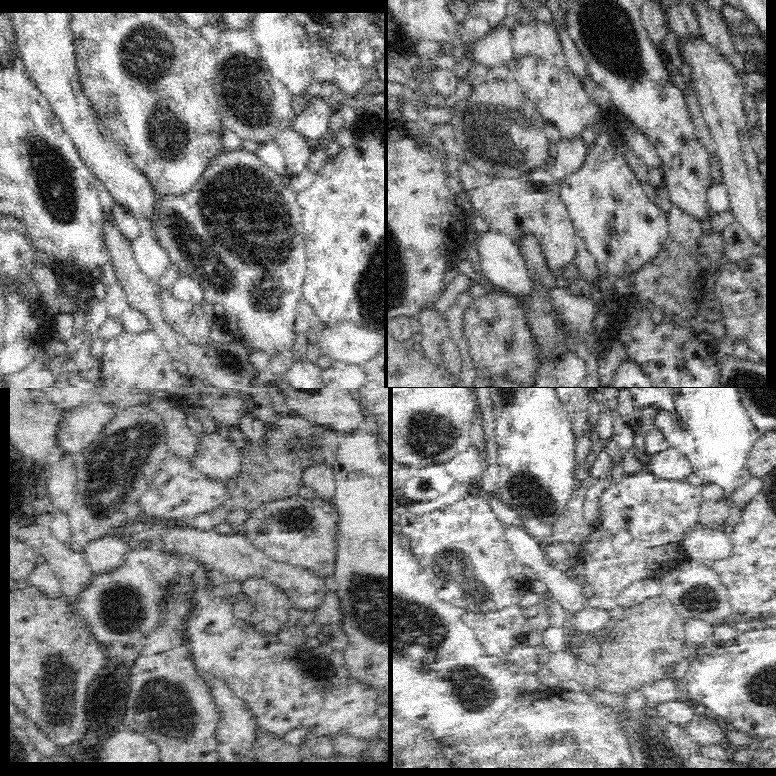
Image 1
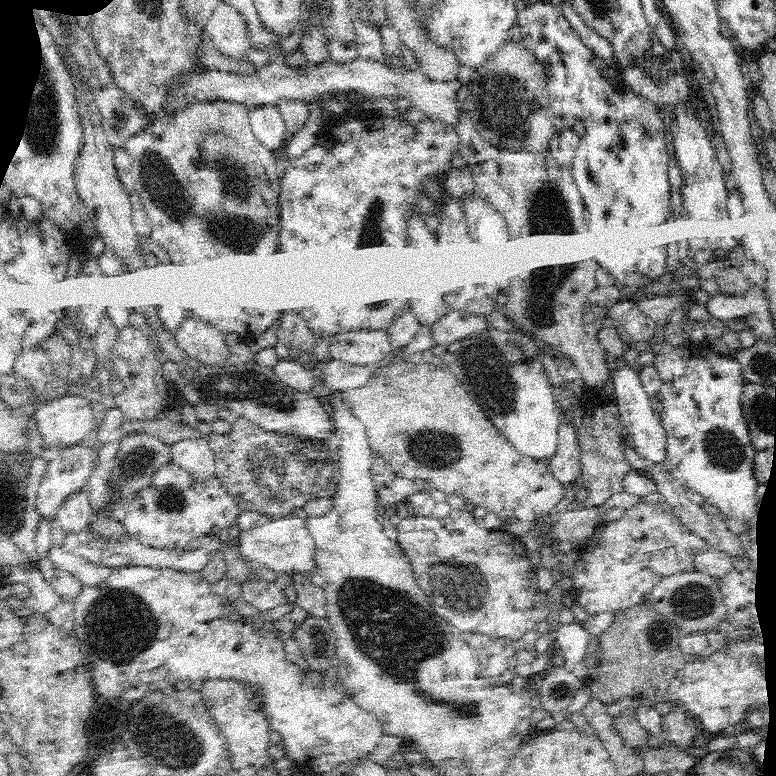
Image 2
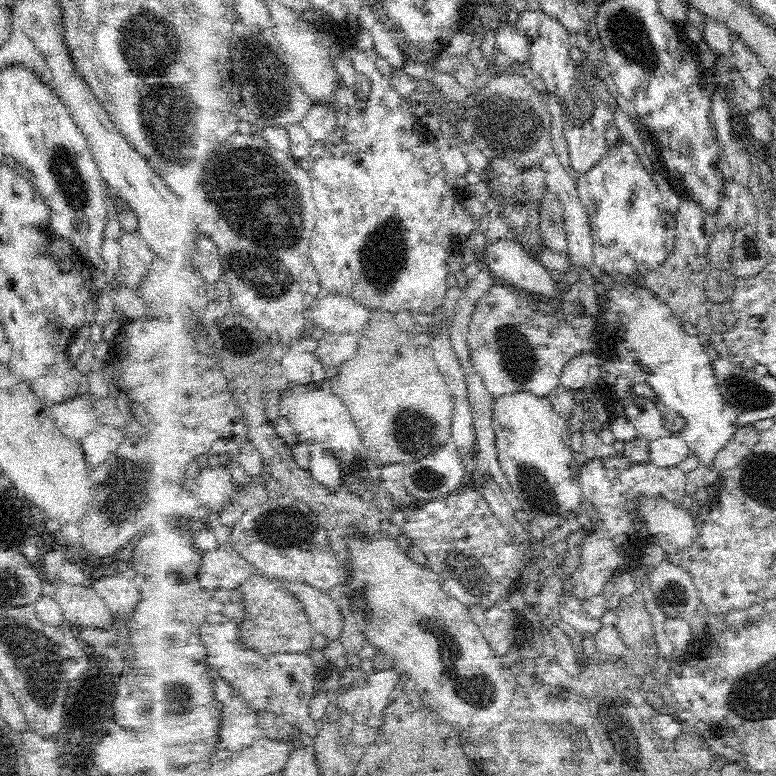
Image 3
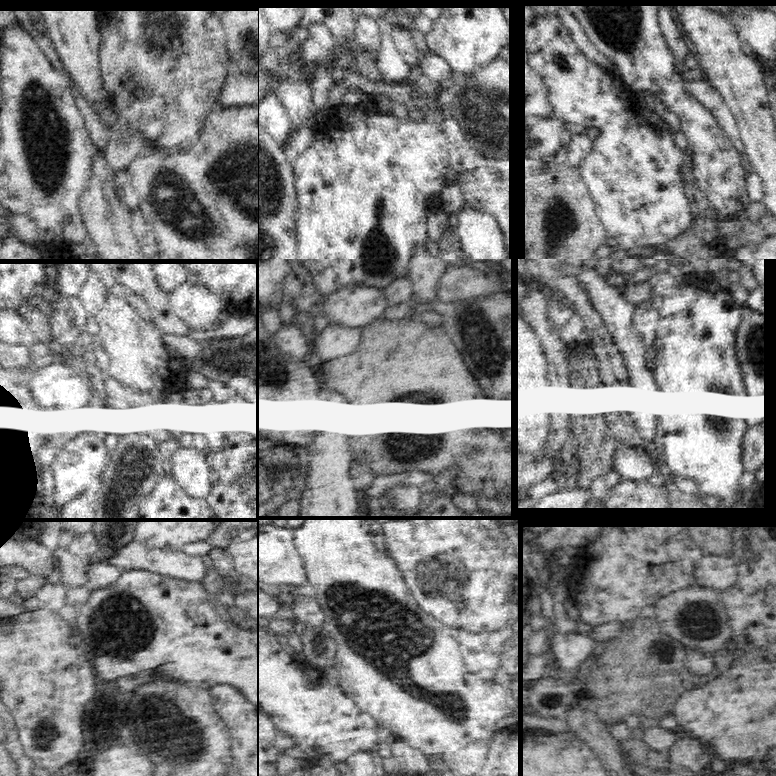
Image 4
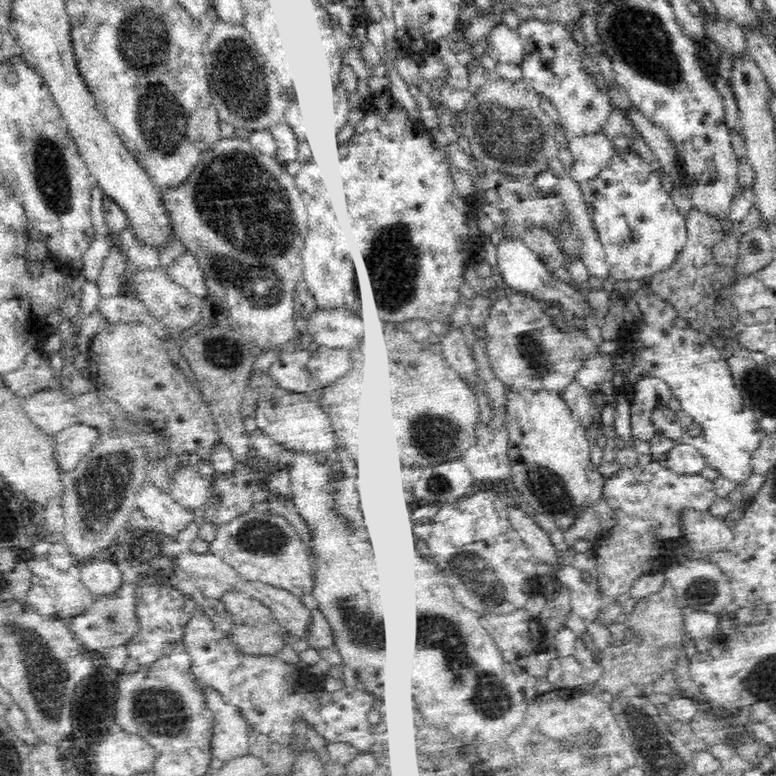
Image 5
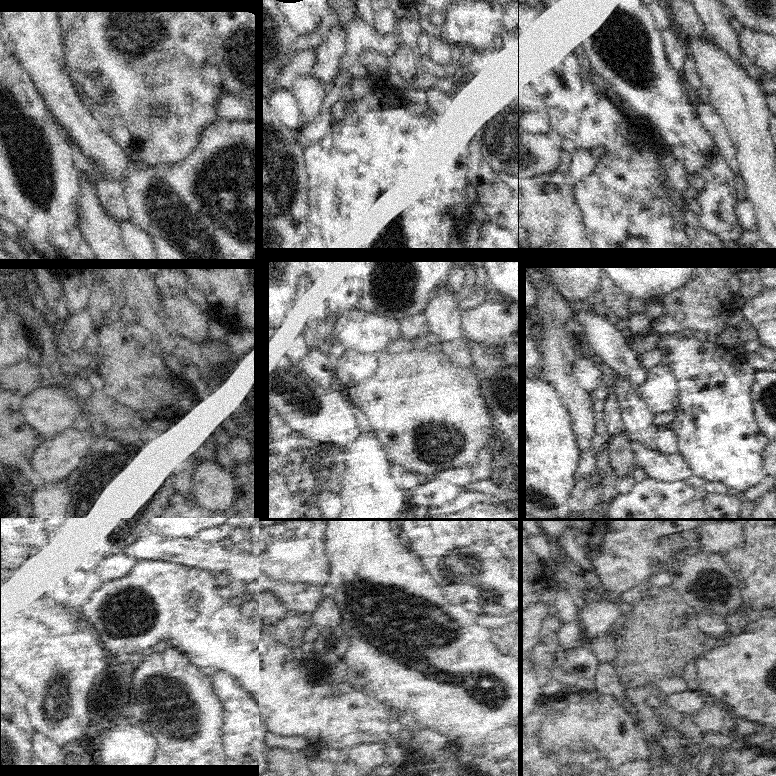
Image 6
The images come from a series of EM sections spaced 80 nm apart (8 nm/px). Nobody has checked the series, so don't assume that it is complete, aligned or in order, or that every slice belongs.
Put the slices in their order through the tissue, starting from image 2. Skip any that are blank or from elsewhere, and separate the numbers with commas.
2, 4, 6, 1, 5, 3

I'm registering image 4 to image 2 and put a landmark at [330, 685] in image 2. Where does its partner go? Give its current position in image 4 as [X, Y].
[328, 683]

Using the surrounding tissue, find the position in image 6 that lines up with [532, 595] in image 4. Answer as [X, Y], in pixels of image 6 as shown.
[551, 570]

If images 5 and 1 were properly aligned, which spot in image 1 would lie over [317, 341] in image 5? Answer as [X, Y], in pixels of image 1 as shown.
[326, 356]

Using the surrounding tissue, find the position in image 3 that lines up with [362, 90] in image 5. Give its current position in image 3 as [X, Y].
[354, 89]

